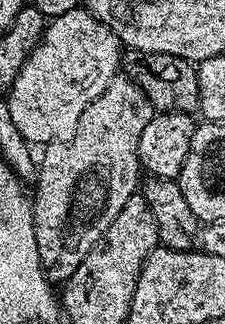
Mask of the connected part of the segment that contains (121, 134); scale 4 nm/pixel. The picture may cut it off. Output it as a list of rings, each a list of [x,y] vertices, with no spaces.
[[[118,74],[112,79],[110,86],[106,86],[106,90],[102,90],[102,94],[94,98],[94,102],[86,106],[86,110],[82,110],[82,118],[78,118],[78,130],[74,130],[74,138],[70,138],[65,144],[50,144],[43,149],[44,157],[39,157],[38,171],[34,177],[36,196],[34,192],[31,201],[38,258],[49,281],[63,282],[72,276],[86,254],[94,250],[110,222],[118,218],[122,206],[126,206],[130,197],[137,195],[138,181],[142,176],[138,142],[152,115],[154,109],[146,94],[142,94],[142,90],[133,80]]]

